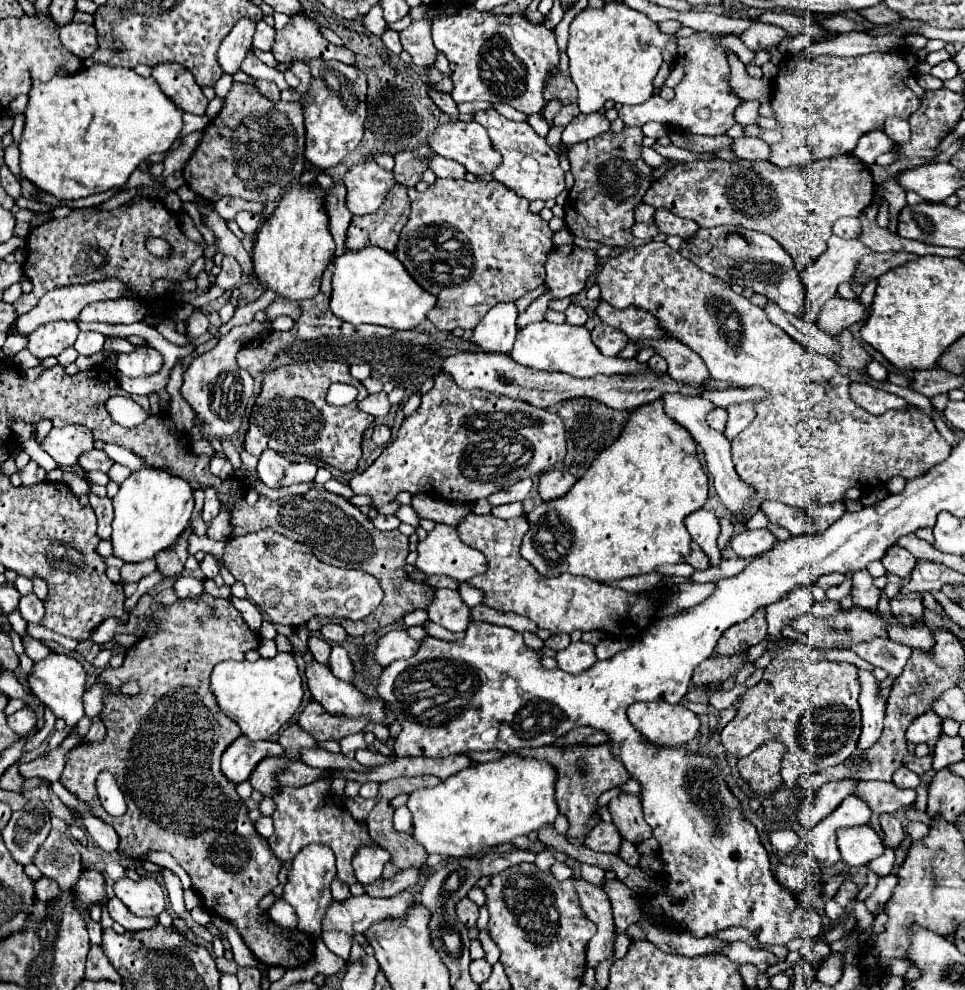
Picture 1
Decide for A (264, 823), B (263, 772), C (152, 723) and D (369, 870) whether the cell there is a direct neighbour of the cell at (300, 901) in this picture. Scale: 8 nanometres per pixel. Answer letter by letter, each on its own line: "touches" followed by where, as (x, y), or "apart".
A: apart
B: touches (324, 844)
C: touches (306, 932)
D: apart

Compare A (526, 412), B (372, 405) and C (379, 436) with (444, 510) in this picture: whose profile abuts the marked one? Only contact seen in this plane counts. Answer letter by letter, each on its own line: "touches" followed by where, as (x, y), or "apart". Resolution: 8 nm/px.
A: touches (442, 498)
B: apart
C: apart

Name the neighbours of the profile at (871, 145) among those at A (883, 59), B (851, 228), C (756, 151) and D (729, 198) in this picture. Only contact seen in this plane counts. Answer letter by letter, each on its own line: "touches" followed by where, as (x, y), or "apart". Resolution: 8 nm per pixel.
A: touches (864, 134)
B: apart
C: apart
D: touches (860, 159)

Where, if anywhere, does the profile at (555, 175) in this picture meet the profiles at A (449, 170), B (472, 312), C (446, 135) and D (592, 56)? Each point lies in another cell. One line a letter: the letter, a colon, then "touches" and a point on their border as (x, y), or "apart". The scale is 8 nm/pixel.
A: apart
B: touches (511, 190)
C: touches (490, 143)
D: apart

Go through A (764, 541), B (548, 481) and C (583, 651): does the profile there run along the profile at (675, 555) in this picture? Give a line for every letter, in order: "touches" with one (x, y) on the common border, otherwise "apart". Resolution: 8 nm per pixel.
A: apart
B: touches (562, 495)
C: apart

